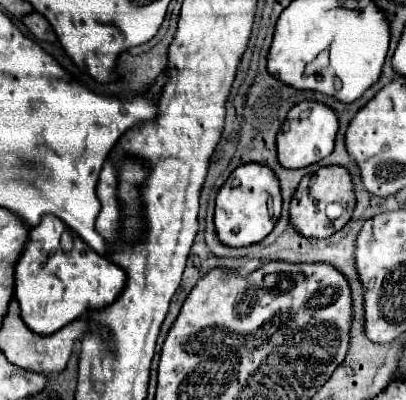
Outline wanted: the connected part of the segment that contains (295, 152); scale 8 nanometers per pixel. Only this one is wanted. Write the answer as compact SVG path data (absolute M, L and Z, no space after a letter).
M302 101L302 103L294 105L290 109L280 133L278 133L278 139L276 139L280 163L290 169L300 169L300 167L308 167L312 163L318 163L320 159L324 159L332 153L338 129L340 129L338 115L326 103Z

